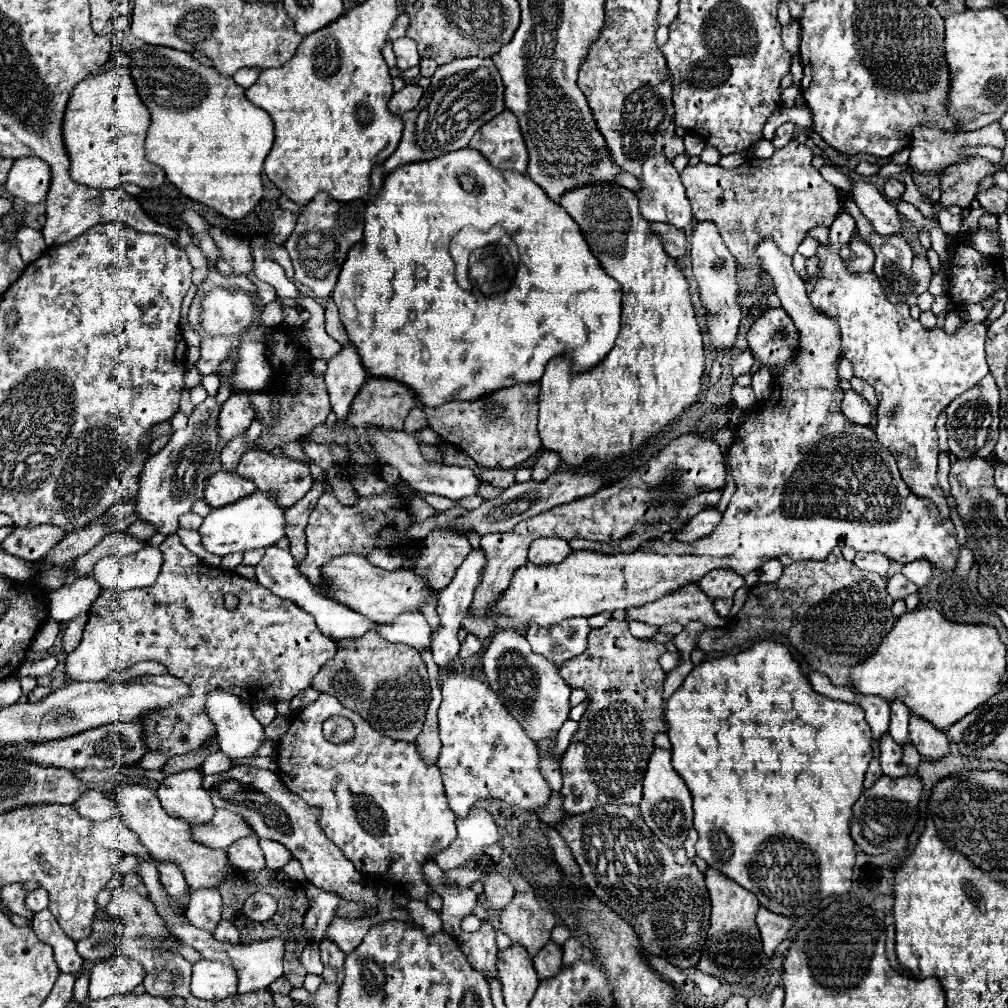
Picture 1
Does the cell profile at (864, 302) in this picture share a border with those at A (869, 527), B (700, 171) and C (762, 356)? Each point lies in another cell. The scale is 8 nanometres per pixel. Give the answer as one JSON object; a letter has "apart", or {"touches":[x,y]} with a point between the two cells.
{"A":{"touches":[903,479]},"B":{"touches":[835,218]},"C":"apart"}

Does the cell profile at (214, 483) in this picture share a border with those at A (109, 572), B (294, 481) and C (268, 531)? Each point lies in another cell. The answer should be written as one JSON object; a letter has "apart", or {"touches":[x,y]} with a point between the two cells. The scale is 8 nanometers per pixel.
{"A":"apart","B":{"touches":[247,478]},"C":{"touches":[235,502]}}

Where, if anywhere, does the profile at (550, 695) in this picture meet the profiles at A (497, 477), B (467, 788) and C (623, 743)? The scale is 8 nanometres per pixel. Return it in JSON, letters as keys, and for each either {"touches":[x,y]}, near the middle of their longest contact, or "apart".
{"A":"apart","B":{"touches":[509,712]},"C":{"touches":[563,678]}}

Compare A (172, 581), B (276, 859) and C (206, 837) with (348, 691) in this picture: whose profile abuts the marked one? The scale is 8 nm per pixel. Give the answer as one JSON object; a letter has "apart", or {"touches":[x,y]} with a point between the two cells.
{"A":{"touches":[324,663]},"B":"apart","C":"apart"}

